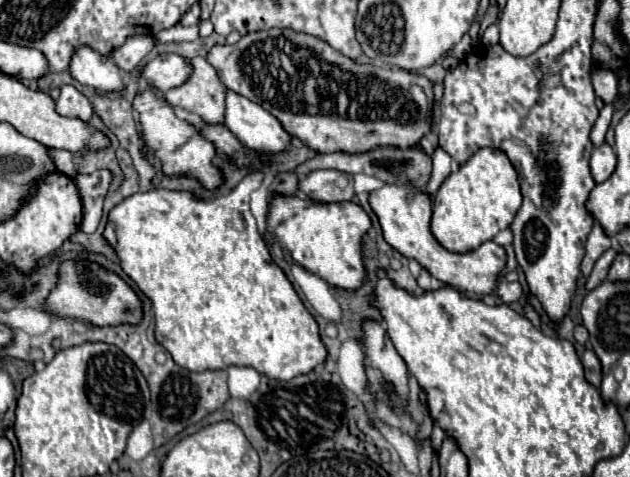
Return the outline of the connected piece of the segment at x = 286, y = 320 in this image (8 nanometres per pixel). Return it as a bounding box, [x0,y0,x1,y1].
[103,171,327,379]

